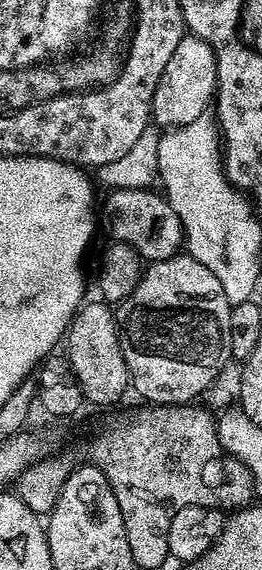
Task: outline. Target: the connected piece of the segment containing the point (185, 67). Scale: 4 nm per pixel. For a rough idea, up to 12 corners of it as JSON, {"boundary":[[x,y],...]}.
{"boundary":[[183,36],[151,104],[167,131],[195,124],[212,104],[211,45]]}

